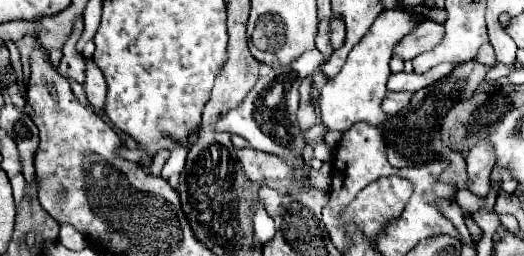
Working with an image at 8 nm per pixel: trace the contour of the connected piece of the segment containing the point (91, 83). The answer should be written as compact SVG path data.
M84 59L86 61L86 81L84 81L84 89L88 95L88 101L94 109L102 109L104 107L104 97L106 97L106 81L102 71L98 69L98 65L92 59Z

